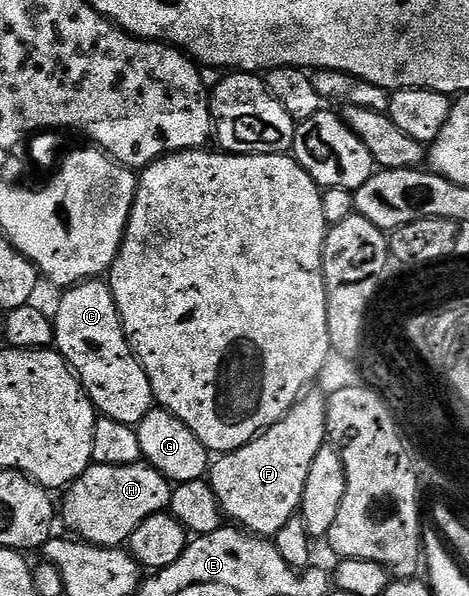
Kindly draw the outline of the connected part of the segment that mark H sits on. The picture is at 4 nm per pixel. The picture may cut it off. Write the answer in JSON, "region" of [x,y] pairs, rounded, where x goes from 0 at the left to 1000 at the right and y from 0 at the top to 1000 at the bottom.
{"region":[[[194,777],[139,822],[141,836],[128,841],[128,874],[181,913],[260,918],[307,871],[360,856],[365,826],[362,805],[309,777],[264,784]]]}

